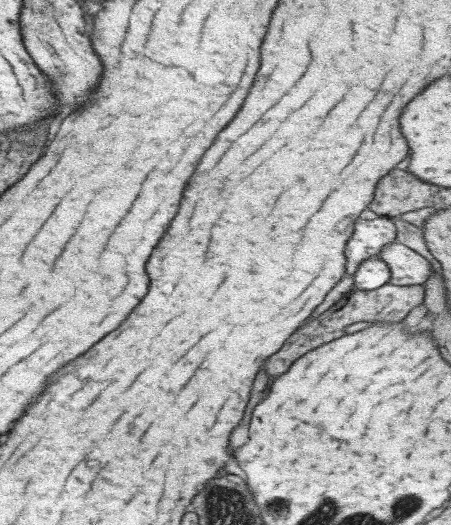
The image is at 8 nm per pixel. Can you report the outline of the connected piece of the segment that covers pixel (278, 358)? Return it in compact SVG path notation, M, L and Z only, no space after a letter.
M389 282L385 283L376 290L349 290L341 299L338 299L327 311L320 313L301 324L283 343L269 359L267 359L267 367L263 367L265 375L281 375L285 373L287 368L304 353L319 347L332 339L337 339L345 335L345 327L357 321L402 321L405 315L413 309L413 307L422 303L424 298L423 285L412 286L394 286Z

